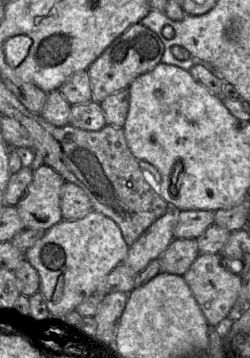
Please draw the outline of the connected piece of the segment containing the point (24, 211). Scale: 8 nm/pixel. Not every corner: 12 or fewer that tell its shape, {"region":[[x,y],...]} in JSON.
{"region":[[44,163],[16,208],[25,229],[63,220],[65,180]]}

